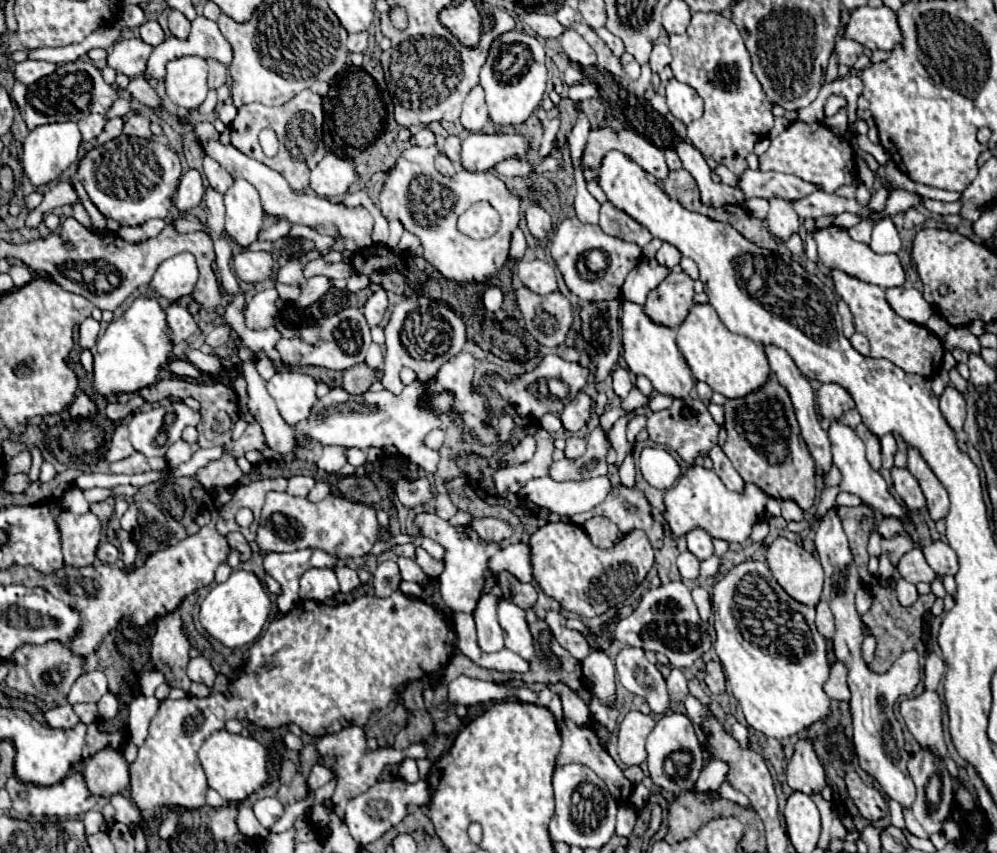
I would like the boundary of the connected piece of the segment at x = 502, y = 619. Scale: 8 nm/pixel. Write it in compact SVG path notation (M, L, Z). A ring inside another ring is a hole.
M499 597L497 599L497 619L505 633L505 647L521 655L525 661L531 661L533 643L531 633L525 621L525 611L515 603Z

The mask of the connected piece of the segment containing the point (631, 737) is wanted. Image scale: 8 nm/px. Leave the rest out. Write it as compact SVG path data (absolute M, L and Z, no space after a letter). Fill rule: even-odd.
M629 711L623 717L617 739L619 739L619 757L627 767L639 765L647 759L645 739L651 733L651 727L655 727L653 717L643 715L641 711Z

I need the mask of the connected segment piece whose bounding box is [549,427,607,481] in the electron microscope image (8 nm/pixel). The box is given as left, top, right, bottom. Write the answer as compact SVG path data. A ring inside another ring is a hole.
M597 427L595 431L589 433L587 453L579 459L553 461L549 467L549 477L553 481L569 481L607 475L605 457L607 457L607 435Z

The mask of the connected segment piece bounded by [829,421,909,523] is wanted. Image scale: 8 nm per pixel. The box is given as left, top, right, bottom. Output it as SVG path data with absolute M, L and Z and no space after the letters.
M833 421L831 429L829 429L829 441L831 441L831 453L833 453L833 463L839 467L841 471L841 485L839 489L841 491L849 491L853 495L857 495L865 505L869 505L871 509L883 513L885 517L895 517L903 523L909 523L907 515L909 511L905 509L905 505L901 505L899 501L895 501L895 497L889 493L887 489L887 483L885 479L871 469L871 465L867 463L865 459L865 447L863 447L863 441L855 435L855 431L851 427L845 427L845 425L839 425L837 421Z

